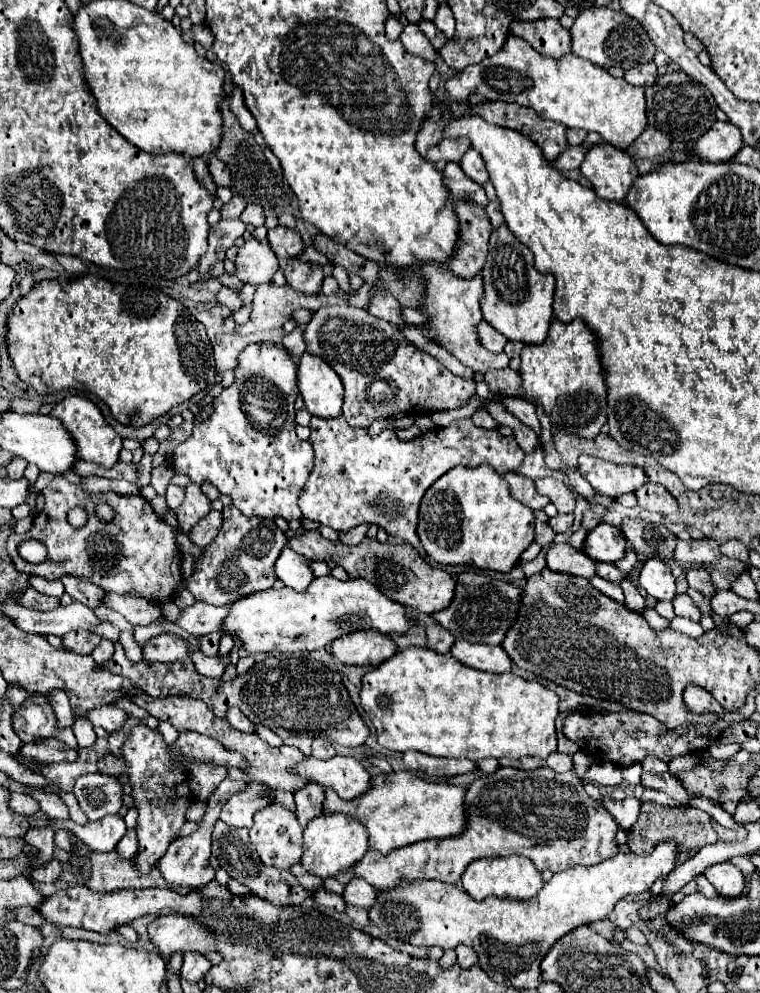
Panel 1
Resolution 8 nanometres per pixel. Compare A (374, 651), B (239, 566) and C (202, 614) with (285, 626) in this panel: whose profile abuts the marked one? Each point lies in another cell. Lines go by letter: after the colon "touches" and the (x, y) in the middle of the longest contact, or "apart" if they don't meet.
A: touches (360, 630)
B: touches (250, 594)
C: touches (226, 618)

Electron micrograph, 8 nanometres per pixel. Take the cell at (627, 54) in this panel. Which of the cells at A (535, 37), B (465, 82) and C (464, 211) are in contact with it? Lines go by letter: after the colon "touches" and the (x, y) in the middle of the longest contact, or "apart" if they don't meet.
A: touches (570, 39)
B: touches (588, 61)
C: apart

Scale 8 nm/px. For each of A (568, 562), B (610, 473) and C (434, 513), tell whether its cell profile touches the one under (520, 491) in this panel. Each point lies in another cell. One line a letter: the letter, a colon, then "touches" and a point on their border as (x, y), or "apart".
A: apart
B: apart
C: touches (515, 498)

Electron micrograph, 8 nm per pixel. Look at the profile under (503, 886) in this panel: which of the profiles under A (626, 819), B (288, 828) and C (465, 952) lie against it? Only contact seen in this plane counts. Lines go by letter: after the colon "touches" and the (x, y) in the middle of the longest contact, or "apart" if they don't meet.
A: apart
B: apart
C: apart

